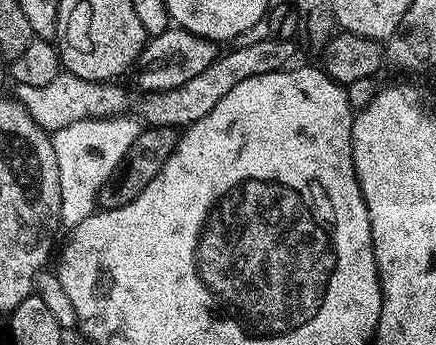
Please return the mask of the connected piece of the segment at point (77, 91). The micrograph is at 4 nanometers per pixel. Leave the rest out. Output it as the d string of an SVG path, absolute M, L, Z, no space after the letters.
M59 74L52 82L48 82L48 86L17 85L16 98L39 126L53 134L64 126L72 126L72 122L121 117L121 112L126 112L130 108L130 96L120 85L118 82L99 82Z

